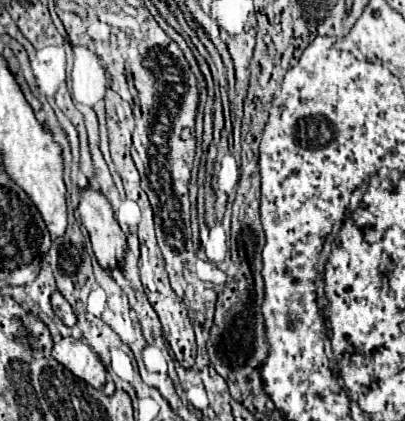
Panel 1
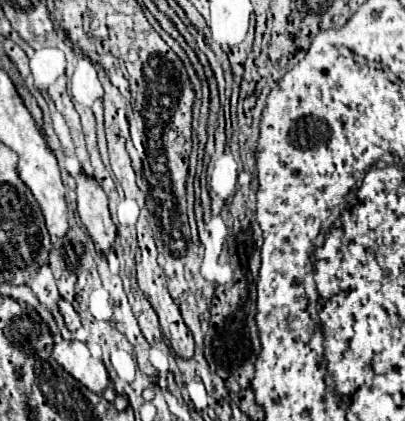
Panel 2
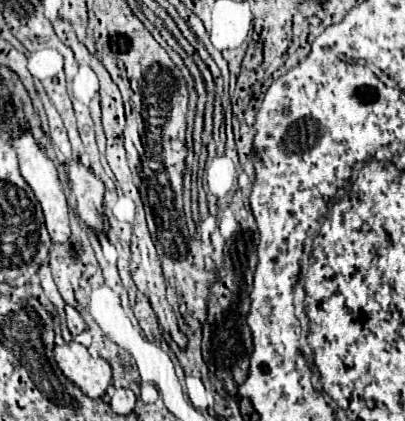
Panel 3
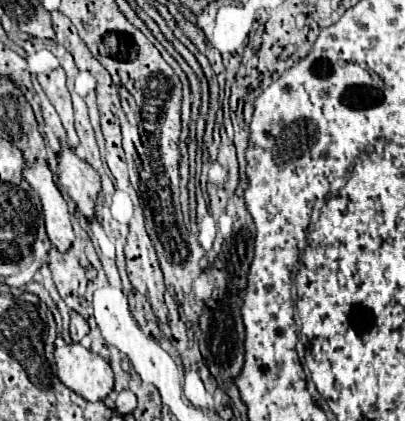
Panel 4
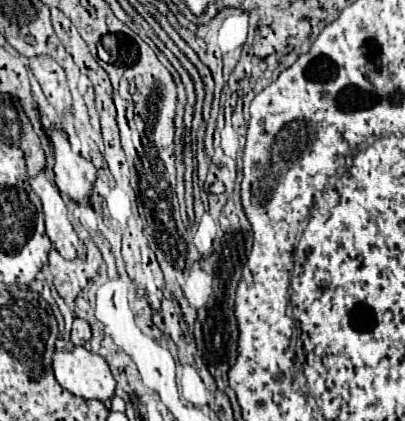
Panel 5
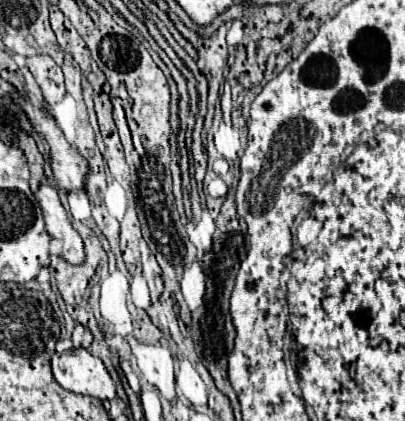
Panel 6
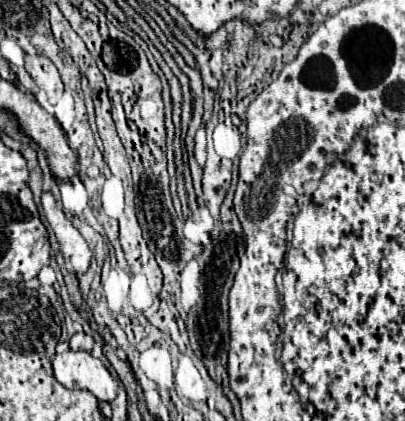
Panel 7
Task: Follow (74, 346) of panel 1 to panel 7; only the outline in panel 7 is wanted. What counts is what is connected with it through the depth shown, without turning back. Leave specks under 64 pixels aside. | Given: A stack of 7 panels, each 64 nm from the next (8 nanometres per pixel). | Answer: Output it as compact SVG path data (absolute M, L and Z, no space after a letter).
M68 350L64 354L56 354L52 360L52 370L56 380L66 388L80 386L104 402L112 402L116 398L116 380L108 368L90 352Z

